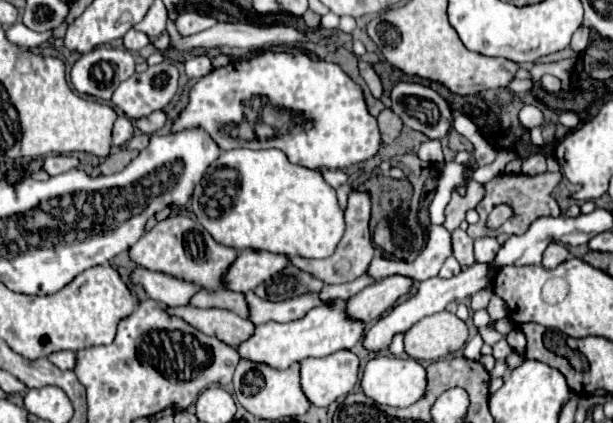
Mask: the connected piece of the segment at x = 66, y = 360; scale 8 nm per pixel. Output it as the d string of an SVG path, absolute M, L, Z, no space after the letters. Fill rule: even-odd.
M60 350L60 352L50 354L48 360L50 360L54 366L58 366L60 370L72 370L72 368L74 368L74 362L76 362L76 356L74 356L74 352L70 352L70 350Z

